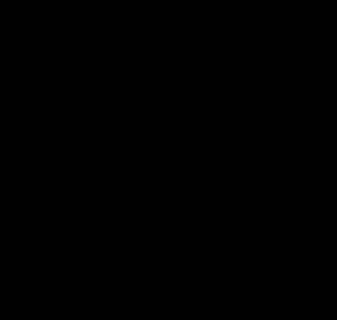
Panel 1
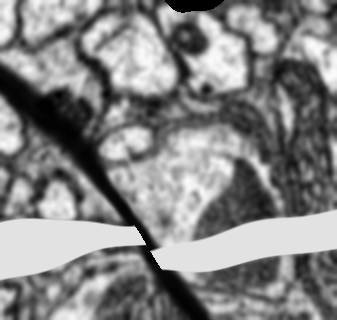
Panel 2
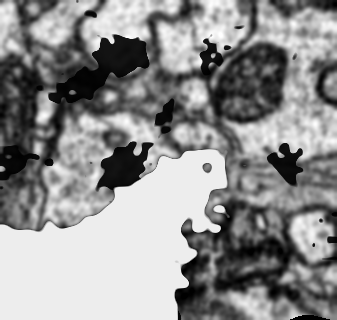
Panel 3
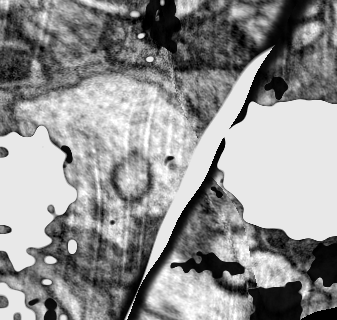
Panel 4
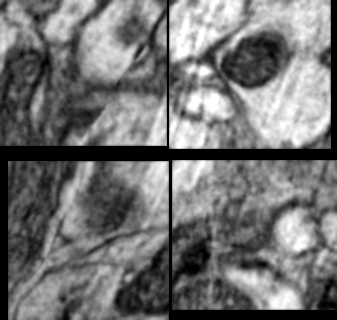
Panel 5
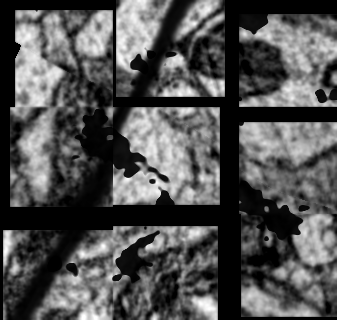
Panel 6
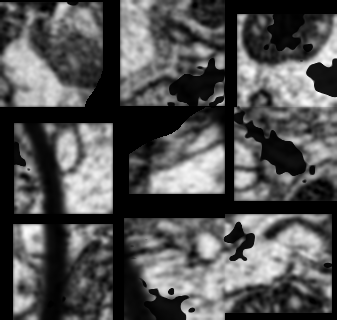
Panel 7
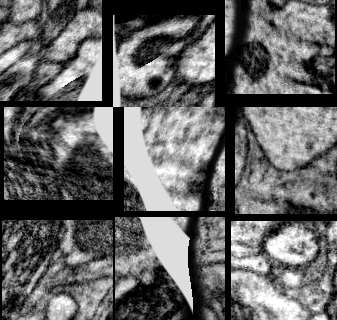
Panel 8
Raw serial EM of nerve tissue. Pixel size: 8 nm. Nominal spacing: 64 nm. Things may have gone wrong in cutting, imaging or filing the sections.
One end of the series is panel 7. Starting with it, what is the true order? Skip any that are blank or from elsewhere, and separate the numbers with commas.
7, 4, 3, 6, 5, 2, 8

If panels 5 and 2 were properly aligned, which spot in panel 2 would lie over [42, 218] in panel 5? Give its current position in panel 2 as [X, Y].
[294, 198]

